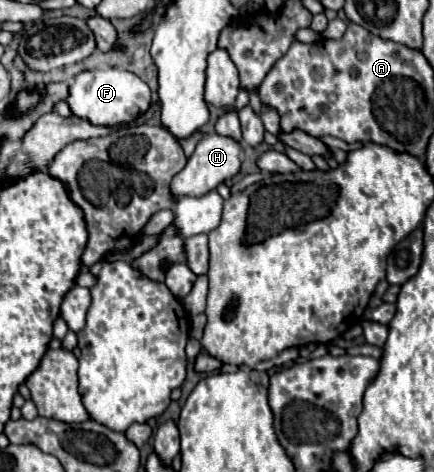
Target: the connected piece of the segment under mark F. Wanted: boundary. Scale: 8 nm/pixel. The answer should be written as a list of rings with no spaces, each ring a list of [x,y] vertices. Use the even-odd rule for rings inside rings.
[[[125,69],[83,71],[75,77],[75,83],[69,89],[67,103],[77,117],[89,119],[93,125],[119,125],[137,119],[149,109],[151,91],[145,81]]]

